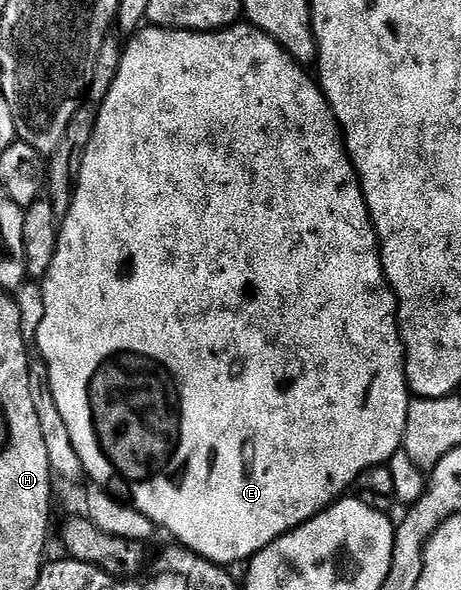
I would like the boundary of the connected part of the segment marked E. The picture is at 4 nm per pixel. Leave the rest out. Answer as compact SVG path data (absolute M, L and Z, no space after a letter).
M150 24L150 25L147 25L147 26L146 26L146 27L145 27L145 28L142 28L142 29L139 29L139 30L138 30L138 31L137 31L137 33L135 33L135 34L134 34L134 35L133 35L133 37L131 37L131 38L130 38L130 39L129 39L129 40L131 40L131 42L130 42L130 43L128 43L128 44L127 44L127 46L126 46L126 44L125 44L125 46L124 46L124 49L123 49L123 50L122 50L122 59L121 59L121 60L120 60L120 64L119 64L119 70L118 70L118 71L117 71L117 72L116 72L116 76L115 76L115 82L114 82L114 83L113 83L113 84L112 84L112 86L111 86L111 88L110 88L110 90L109 90L109 92L108 92L108 93L107 93L107 96L106 96L106 98L105 98L105 100L103 100L103 102L102 102L102 105L101 105L101 106L99 106L99 107L97 107L97 113L98 113L98 119L96 119L96 121L95 121L95 131L94 131L94 132L92 132L92 138L91 138L91 142L90 142L90 143L89 143L89 144L88 144L88 146L87 146L87 150L86 150L86 154L85 154L85 155L84 155L84 156L83 156L83 160L82 160L82 164L81 164L81 166L79 166L79 167L78 167L78 168L77 168L77 170L76 170L76 185L75 185L75 186L74 186L74 188L73 188L73 198L72 198L72 200L71 200L71 204L70 204L70 206L69 206L69 207L68 207L68 213L70 213L70 215L68 215L68 216L67 216L67 218L66 218L66 215L65 215L65 218L64 218L64 219L63 219L63 220L62 220L62 221L61 221L61 224L60 224L60 229L59 229L59 232L58 232L58 246L57 246L57 248L55 248L55 250L54 250L54 258L53 258L53 259L52 259L52 260L51 260L51 262L50 262L50 267L49 267L49 268L48 268L48 270L47 270L47 272L46 272L46 275L45 275L45 277L44 277L44 278L42 278L42 279L41 279L41 282L40 282L40 285L42 285L42 323L40 323L40 324L39 324L39 326L38 326L38 344L39 344L39 346L40 346L40 347L41 347L41 348L42 348L42 352L43 352L43 354L44 354L44 355L45 355L45 356L46 356L46 364L47 364L47 366L48 366L48 367L49 367L49 368L50 368L50 376L48 376L48 378L49 378L49 381L50 381L50 382L54 382L54 383L55 383L55 384L56 384L56 385L57 385L57 386L58 386L58 395L59 395L59 397L60 397L60 400L61 400L61 401L63 401L63 403L64 403L64 409L66 409L66 413L67 413L67 415L66 415L66 416L67 416L67 417L68 417L68 418L71 418L71 421L70 421L70 422L69 422L69 423L68 423L68 425L67 425L67 427L68 427L68 428L69 428L69 430L70 430L70 432L71 432L71 435L72 435L72 438L78 438L78 441L79 441L79 443L80 443L80 444L81 444L81 446L82 446L82 451L84 451L84 452L86 452L86 453L87 453L87 457L90 457L90 458L94 458L94 459L99 459L99 458L101 458L101 456L103 456L103 457L105 457L105 458L106 458L106 459L107 459L107 461L109 461L109 462L110 462L110 464L111 464L111 466L112 466L112 468L113 468L113 469L114 469L114 474L115 474L115 475L117 475L117 477L118 477L118 478L119 478L119 476L120 476L120 477L122 477L122 478L123 478L123 480L124 480L124 481L126 481L126 482L127 482L127 484L128 484L128 485L130 485L130 494L131 494L131 496L132 496L132 497L134 497L134 499L132 499L132 502L133 502L133 505L134 505L134 506L135 506L135 507L137 507L137 509L138 509L138 510L139 510L139 511L141 511L141 513L142 513L142 514L143 514L143 515L144 515L144 513L146 513L146 514L147 514L147 516L148 516L148 517L150 517L150 518L152 518L152 519L154 519L154 520L162 520L162 522L163 522L163 524L164 524L164 525L166 525L166 526L167 526L167 528L168 528L168 529L170 529L170 530L171 530L171 532L172 532L172 533L174 533L174 534L178 534L178 538L177 538L177 541L178 541L178 542L179 542L179 543L181 543L181 545L183 545L183 546L185 546L185 547L186 547L186 549L187 549L187 550L193 550L193 551L194 551L194 553L196 553L196 554L199 554L199 556L200 556L200 557L202 557L202 558L206 558L206 559L208 559L208 561L210 561L210 562L217 562L217 563L219 563L219 564L231 564L231 563L230 563L230 562L242 562L242 561L243 561L243 562L242 562L242 563L245 563L245 562L246 562L246 561L247 561L247 560L249 560L249 559L251 559L251 558L253 558L253 557L254 557L254 555L256 555L256 554L259 554L259 552L261 552L261 550L263 550L263 548L264 548L264 547L266 547L266 546L267 546L267 545L268 545L268 544L272 544L272 543L273 543L273 542L274 542L274 541L275 541L275 540L276 540L276 539L278 539L278 538L279 538L279 537L280 537L280 536L281 536L281 534L286 534L286 533L287 533L287 532L288 532L288 531L290 531L290 530L292 530L292 529L294 529L294 527L296 527L296 526L301 526L301 525L302 525L302 523L304 523L304 522L307 522L307 520L309 520L309 519L310 519L310 518L315 518L315 516L316 516L316 515L318 515L318 511L319 511L319 510L324 510L324 509L326 509L326 507L327 507L327 506L329 506L329 505L330 505L330 503L331 503L331 502L336 502L336 501L338 501L338 499L339 499L339 498L341 498L341 497L343 497L343 495L345 495L345 494L346 494L346 493L347 493L347 491L349 491L349 490L346 490L346 489L348 489L348 488L349 488L349 486L350 486L350 485L352 485L352 484L353 484L353 482L354 482L354 485L355 485L355 483L357 483L357 482L358 482L358 481L359 481L359 479L361 479L361 476L362 476L362 474L363 474L363 473L364 473L364 471L365 471L365 470L367 470L367 469L368 469L368 468L372 468L372 467L373 467L373 466L381 466L381 465L383 465L383 464L386 464L386 463L389 463L389 462L390 462L390 461L391 461L391 460L390 460L390 459L389 459L389 458L390 458L390 457L392 457L392 456L393 456L393 454L394 454L394 453L396 453L396 452L397 452L397 450L399 450L399 451L401 451L401 450L402 450L402 449L403 449L403 446L404 446L404 445L403 445L403 438L404 438L404 436L405 436L405 430L406 430L406 425L407 425L407 424L408 424L408 420L409 420L409 408L410 408L410 404L411 404L411 401L412 401L412 391L411 391L411 389L410 389L410 387L409 387L409 385L408 385L408 383L407 383L407 380L406 380L406 348L405 348L405 345L404 345L404 330L403 330L403 327L402 327L402 326L401 326L401 325L400 325L400 307L399 307L399 304L398 304L398 296L397 296L397 294L395 294L395 293L394 293L394 287L393 287L393 286L391 286L391 284L390 284L390 280L389 280L389 277L388 277L388 275L387 275L387 273L386 273L386 268L385 268L385 266L383 266L383 265L382 265L382 252L381 252L381 249L380 249L380 239L379 239L379 236L378 236L378 227L377 227L377 226L376 226L376 225L375 225L375 222L374 222L374 220L373 220L373 217L372 217L372 215L371 215L371 213L370 213L370 205L369 205L369 203L368 203L368 202L367 202L367 201L366 201L366 191L365 191L365 190L363 190L363 189L362 189L362 179L361 179L361 178L359 178L359 177L358 177L358 167L357 167L357 166L355 166L355 164L354 164L354 159L353 159L353 158L351 158L351 157L350 157L350 152L349 152L349 149L348 149L348 143L347 143L347 141L346 141L346 139L345 139L345 137L344 137L344 130L343 130L343 127L342 127L342 126L341 126L341 125L340 125L340 118L339 118L339 115L338 115L338 114L337 114L337 113L336 113L336 111L335 111L335 109L334 109L334 107L333 107L333 106L331 106L331 104L330 104L330 100L329 100L329 98L327 98L327 96L326 96L326 92L325 92L325 90L323 90L323 89L322 89L322 87L321 87L321 85L319 85L319 83L318 83L318 82L317 82L317 81L316 81L316 78L315 78L315 75L314 75L314 74L313 74L313 73L311 73L311 74L312 74L312 75L310 75L310 74L309 74L309 72L308 72L308 71L306 71L306 70L305 70L305 68L304 68L304 67L302 67L302 66L301 66L301 64L300 64L300 63L298 63L298 62L297 62L297 60L298 60L298 61L299 61L299 59L298 59L298 58L297 58L297 57L294 57L294 58L295 58L295 59L294 59L294 58L289 58L289 56L288 56L288 55L286 55L286 50L287 50L287 47L286 47L286 46L285 46L285 45L283 45L283 43L282 43L282 42L281 42L281 41L278 41L278 40L276 40L276 39L275 39L275 37L274 37L274 35L272 35L272 34L268 34L268 33L266 33L266 31L264 31L264 30L260 30L260 29L258 29L258 27L257 27L257 26L255 26L255 25L253 25L253 24L245 24L245 25L246 25L246 26L242 26L242 25L243 25L243 24L235 24L235 25L232 25L232 26L227 26L227 27L226 27L226 29L224 29L224 30L212 30L212 31L209 31L209 32L203 32L203 31L201 31L201 30L179 30L179 29L177 29L177 28L167 28L167 27L164 27L164 26L156 26L156 25L153 25L153 24Z

